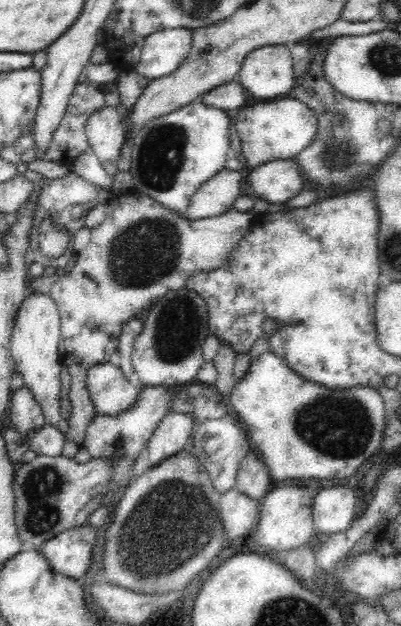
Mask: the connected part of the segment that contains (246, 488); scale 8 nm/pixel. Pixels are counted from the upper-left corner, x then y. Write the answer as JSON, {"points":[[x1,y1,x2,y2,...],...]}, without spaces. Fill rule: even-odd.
{"points":[[251,450,240,460,235,487,242,494,260,502,260,498,264,498,264,494,270,490,270,480,268,467,258,453]]}

